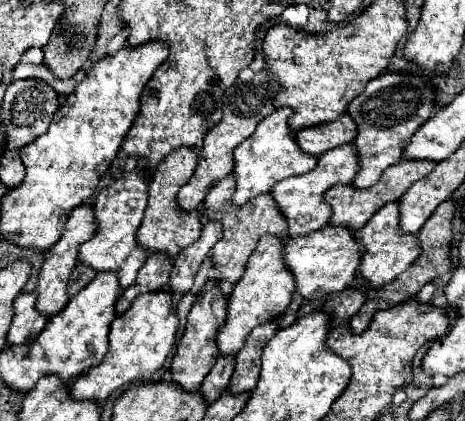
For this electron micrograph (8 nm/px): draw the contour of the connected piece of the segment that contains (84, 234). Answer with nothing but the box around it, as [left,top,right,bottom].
[36,204,96,316]

